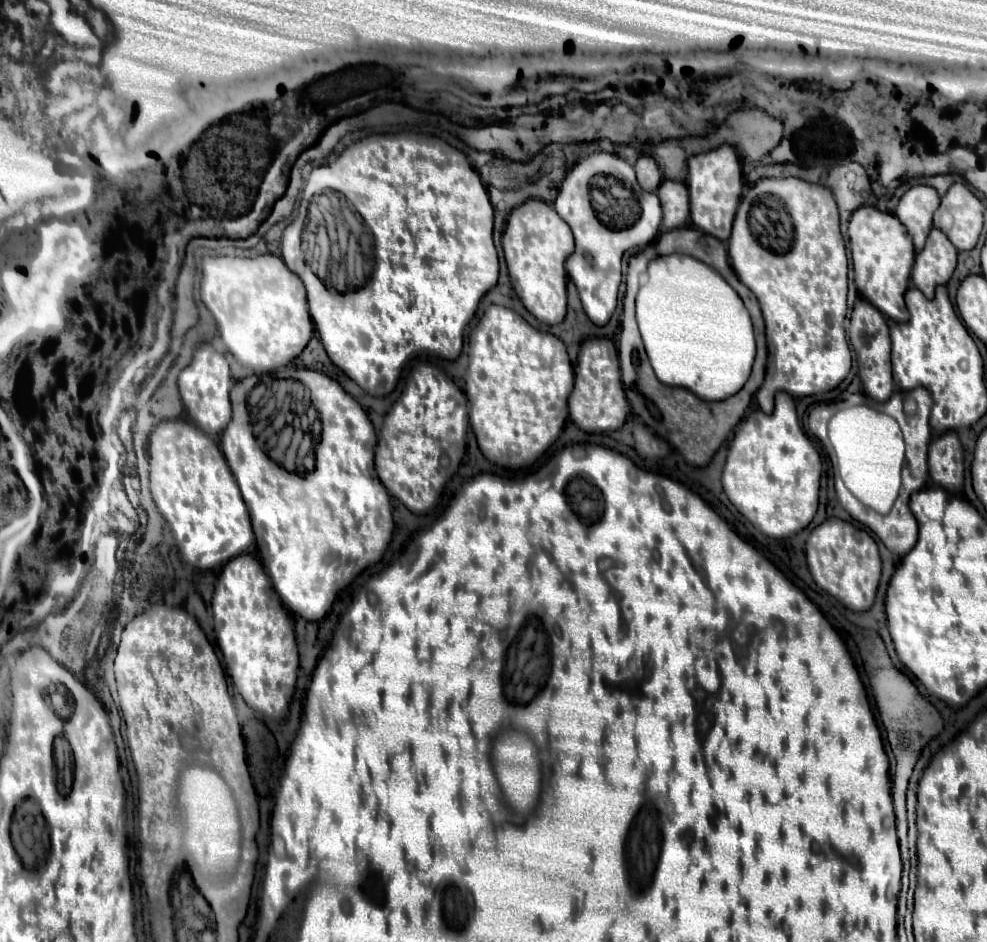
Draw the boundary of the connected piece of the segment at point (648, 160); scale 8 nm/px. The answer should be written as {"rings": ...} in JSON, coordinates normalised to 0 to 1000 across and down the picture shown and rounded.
{"rings":[[[648,165],[642,177],[644,177],[644,188],[646,188],[648,199],[652,199],[655,203],[665,203],[671,192],[671,182],[667,173],[663,171],[663,167]]]}

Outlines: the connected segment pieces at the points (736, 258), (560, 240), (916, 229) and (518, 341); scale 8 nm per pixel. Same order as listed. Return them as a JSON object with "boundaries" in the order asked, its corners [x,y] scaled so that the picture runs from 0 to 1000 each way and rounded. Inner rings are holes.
{"boundaries":[[[[772,188],[764,196],[754,199],[752,211],[744,230],[742,249],[738,254],[738,269],[742,277],[742,286],[748,296],[766,313],[774,343],[776,343],[776,362],[778,362],[778,390],[772,411],[766,417],[766,426],[774,438],[782,438],[786,415],[796,415],[802,421],[827,419],[839,413],[845,413],[863,390],[863,377],[857,362],[857,309],[859,309],[859,275],[857,262],[851,249],[851,232],[849,218],[841,203],[841,199],[831,194],[819,194],[811,188]],[[770,203],[786,203],[794,215],[798,215],[798,224],[802,224],[802,237],[806,237],[806,258],[794,269],[786,271],[774,266],[766,254],[762,254],[762,245],[758,245],[758,215],[770,207]]],[[[535,211],[529,218],[525,218],[513,237],[513,243],[509,247],[509,264],[517,290],[519,305],[523,313],[529,317],[531,326],[549,343],[563,345],[573,334],[573,286],[571,275],[580,269],[582,252],[563,228],[557,215]]],[[[926,196],[922,199],[910,220],[908,220],[908,230],[914,235],[918,245],[922,247],[928,266],[934,266],[940,245],[944,243],[944,228],[948,220],[952,218],[952,209],[946,199],[942,196]]],[[[496,324],[476,354],[476,387],[470,415],[476,432],[476,453],[492,487],[509,496],[541,492],[567,462],[575,443],[575,415],[582,392],[571,364],[551,354],[517,326]]]]}

